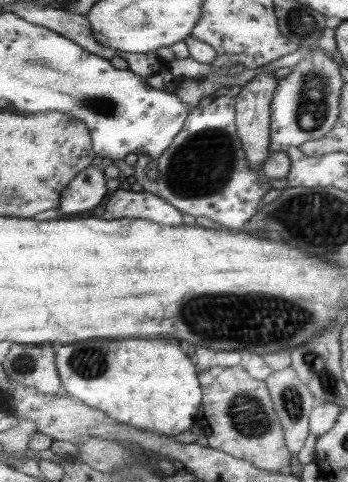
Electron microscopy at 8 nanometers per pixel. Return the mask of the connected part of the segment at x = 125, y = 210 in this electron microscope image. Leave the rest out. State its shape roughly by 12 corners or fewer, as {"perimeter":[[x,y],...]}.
{"perimeter":[[118,188],[112,218],[148,218],[184,226],[178,208],[144,190]]}

